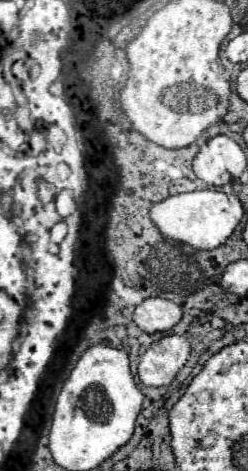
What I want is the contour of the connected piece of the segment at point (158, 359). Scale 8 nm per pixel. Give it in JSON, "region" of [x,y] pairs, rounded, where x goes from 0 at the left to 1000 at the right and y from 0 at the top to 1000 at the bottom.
{"region":[[[661,713],[565,760],[556,798],[589,820],[677,820],[766,760],[750,713]]]}

